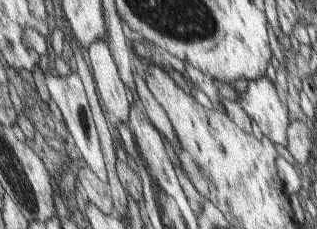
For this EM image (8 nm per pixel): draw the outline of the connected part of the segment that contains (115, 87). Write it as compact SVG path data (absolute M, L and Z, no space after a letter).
M100 40L88 49L89 67L93 74L97 90L101 95L100 102L106 117L111 122L129 122L131 104L126 98L126 85L118 75L118 65L109 44Z

